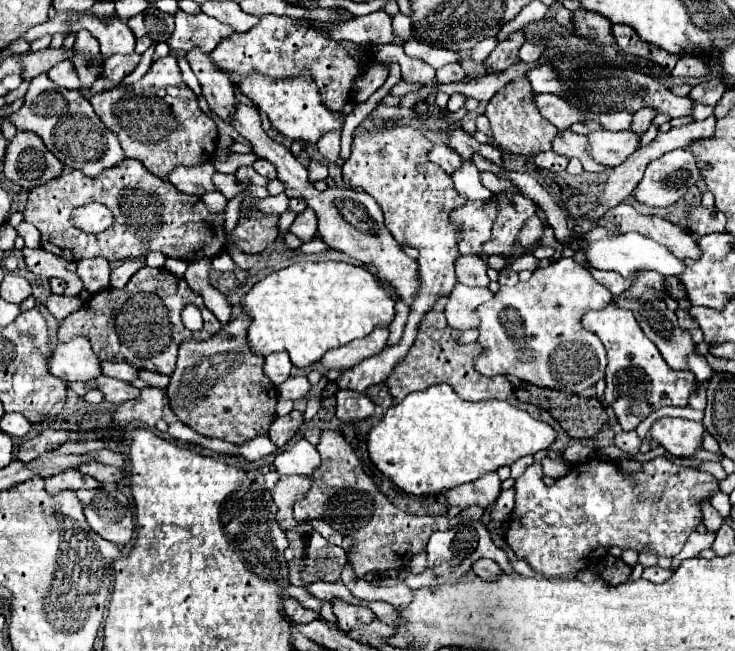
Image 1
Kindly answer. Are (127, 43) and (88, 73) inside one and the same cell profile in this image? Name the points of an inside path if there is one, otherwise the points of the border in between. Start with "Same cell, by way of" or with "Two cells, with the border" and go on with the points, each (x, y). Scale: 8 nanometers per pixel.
Two cells, with the border (77, 33), (82, 30), (89, 31), (99, 42), (101, 53), (106, 58)

